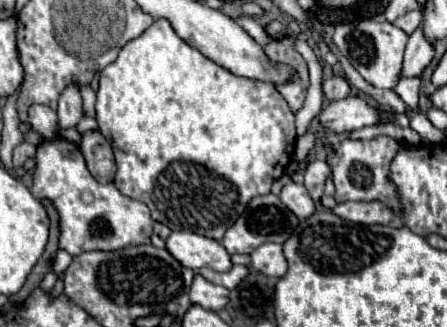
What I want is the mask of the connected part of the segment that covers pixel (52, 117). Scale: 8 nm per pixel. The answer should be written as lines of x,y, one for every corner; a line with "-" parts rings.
32,106
30,108
30,118
28,124
32,126
34,132
38,132
42,136
42,140
54,140
60,136
58,130
58,116
52,108
48,106

